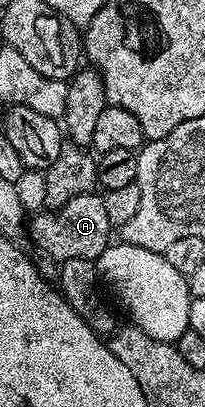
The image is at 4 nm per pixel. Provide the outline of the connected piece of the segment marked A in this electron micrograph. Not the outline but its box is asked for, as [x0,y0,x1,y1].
[28,192,112,263]

